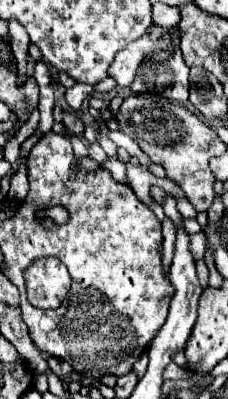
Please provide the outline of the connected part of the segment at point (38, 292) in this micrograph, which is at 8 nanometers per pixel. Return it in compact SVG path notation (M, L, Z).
M38 259L26 275L28 301L42 310L58 309L70 291L70 273L60 259Z

